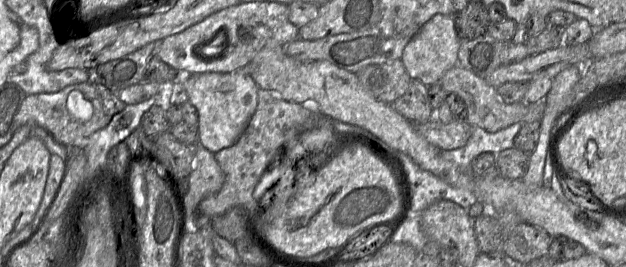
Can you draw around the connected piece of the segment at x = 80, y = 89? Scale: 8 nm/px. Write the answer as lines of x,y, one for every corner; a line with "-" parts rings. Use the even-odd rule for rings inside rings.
86,82
67,86
57,93
27,95
17,111
17,129
22,125
38,125
46,129
55,141
66,148
79,146
80,141
88,139
106,127
111,119
126,107
127,104
121,101
115,92
119,91
112,91
105,84

